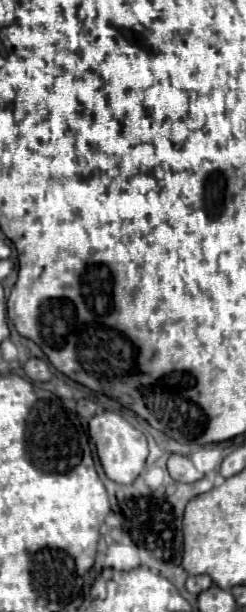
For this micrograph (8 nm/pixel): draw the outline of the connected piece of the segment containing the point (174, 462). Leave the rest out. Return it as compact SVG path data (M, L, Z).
M170 455L168 457L168 473L174 481L182 481L182 483L194 483L196 479L202 479L204 475L196 471L196 467L192 465L190 457L184 455Z

